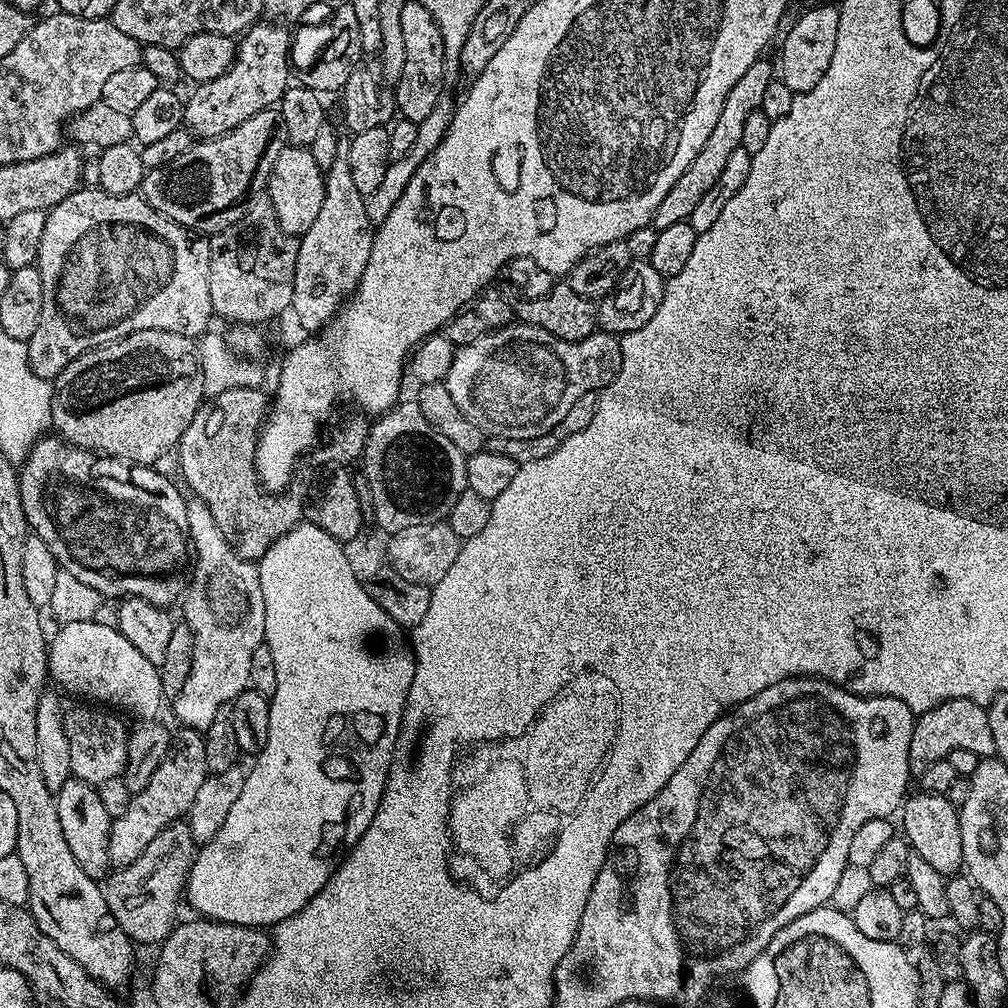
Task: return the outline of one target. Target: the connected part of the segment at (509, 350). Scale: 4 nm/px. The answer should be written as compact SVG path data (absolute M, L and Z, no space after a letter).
M513 322L496 332L488 332L474 342L456 348L448 377L442 381L450 390L450 398L464 417L474 422L491 438L538 438L562 422L564 415L587 392L599 393L618 374L622 366L622 350L617 337L595 331L581 340L563 340L527 322Z

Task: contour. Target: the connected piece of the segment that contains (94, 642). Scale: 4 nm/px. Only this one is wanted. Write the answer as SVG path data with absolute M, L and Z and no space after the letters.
M92 619L60 624L56 629L56 637L51 637L48 646L48 674L57 689L65 693L68 691L72 696L85 696L88 699L85 701L121 713L140 716L136 718L155 717L152 715L159 710L160 703L164 704L166 700L160 669L146 662L146 658L142 658L142 654L138 654L138 650L126 642L119 628L102 626Z

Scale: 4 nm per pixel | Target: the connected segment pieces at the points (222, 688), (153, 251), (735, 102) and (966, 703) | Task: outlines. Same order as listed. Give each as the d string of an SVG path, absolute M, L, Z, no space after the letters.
M188 500L188 538L194 553L194 567L182 597L184 604L183 623L188 624L193 632L193 665L190 666L189 677L182 685L170 706L176 711L179 723L186 728L205 729L214 722L221 706L231 704L249 687L250 658L254 658L254 650L264 643L266 630L266 602L262 598L262 582L260 569L251 560L244 560L222 538L222 530L210 515L210 510L203 500Z
M98 186L77 188L70 194L70 198L62 198L62 202L48 209L47 213L46 230L42 230L42 242L38 246L35 263L38 274L42 274L42 314L38 318L38 330L34 330L32 337L26 341L30 370L34 370L38 378L55 381L56 376L62 374L62 370L70 366L70 362L74 362L74 358L78 358L83 352L88 352L91 348L101 348L104 344L113 344L138 330L170 330L174 334L193 338L199 338L209 331L211 324L208 323L214 320L214 313L210 302L210 250L207 239L158 214L158 210L151 208L139 194L107 196Z
M761 58L754 62L754 66L750 66L750 70L746 70L746 74L742 74L742 78L738 78L738 82L734 82L734 86L730 86L730 94L726 94L726 102L722 102L722 111L718 114L718 122L714 125L714 130L710 130L710 138L706 138L706 146L702 146L702 150L698 150L694 162L690 162L690 166L686 166L682 178L678 178L678 182L674 182L674 186L670 186L666 198L662 198L658 210L654 210L651 227L659 230L666 226L674 226L674 222L688 221L690 214L694 214L694 206L698 206L702 194L706 194L706 190L710 190L710 186L714 186L718 174L722 174L722 169L730 159L730 154L734 154L734 150L740 148L742 129L746 118L750 114L760 111L764 91L766 86L770 86L773 78L773 61L771 64L768 58Z
M951 700L934 706L934 710L926 710L915 717L912 733L910 734L910 747L907 750L908 771L913 777L918 778L926 766L939 760L947 760L950 750L974 750L982 758L995 757L994 733L990 731L990 718L985 705L975 704L969 700Z

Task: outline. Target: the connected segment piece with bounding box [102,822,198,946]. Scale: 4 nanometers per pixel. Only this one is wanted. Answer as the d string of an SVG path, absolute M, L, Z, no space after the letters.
M177 822L166 826L162 834L157 834L154 842L130 862L130 866L117 868L103 881L102 887L106 906L110 906L110 914L122 926L122 930L137 945L159 945L166 939L177 923L176 907L186 892L188 871L192 868L198 845L190 834L190 826L186 822Z

